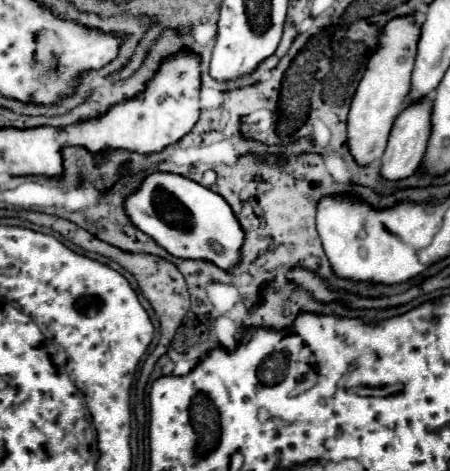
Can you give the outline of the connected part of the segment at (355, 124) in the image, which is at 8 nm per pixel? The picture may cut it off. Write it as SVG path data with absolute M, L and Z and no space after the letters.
M394 16L380 28L376 52L368 58L366 72L356 88L348 114L348 144L358 164L372 164L382 158L396 116L402 112L410 94L412 68L416 62L420 40L420 24L412 16Z

